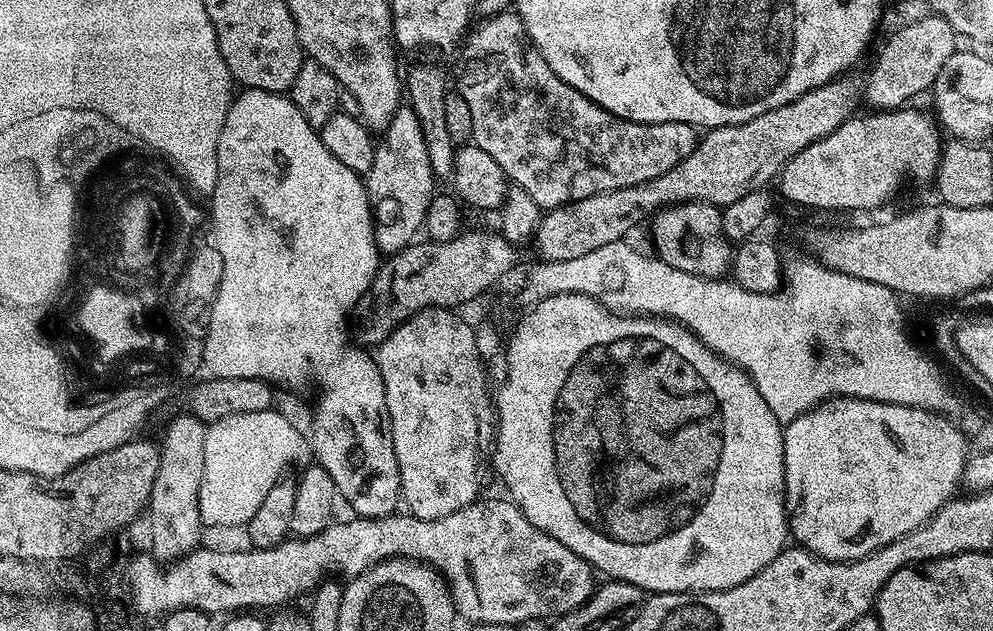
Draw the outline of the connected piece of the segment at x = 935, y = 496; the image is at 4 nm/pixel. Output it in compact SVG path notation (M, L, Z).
M833 396L831 400L824 400L816 405L816 407L810 409L806 414L794 418L784 428L784 505L788 511L788 531L791 539L795 541L799 547L805 548L805 550L812 552L816 556L821 556L824 560L860 560L862 557L868 556L876 551L877 548L881 548L890 542L894 542L898 538L902 538L902 534L910 534L910 530L922 526L922 522L926 522L947 500L951 500L957 495L956 487L959 489L964 479L964 459L968 457L968 440L966 436L960 433L960 428L956 423L957 421L955 419L941 416L939 412L927 412L921 408L898 406L897 404L883 404L882 402L874 402L873 400L859 400L853 396Z

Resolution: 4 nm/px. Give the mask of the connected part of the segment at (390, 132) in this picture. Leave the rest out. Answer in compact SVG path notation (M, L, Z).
M401 106L397 110L390 126L382 129L381 136L384 137L379 137L374 162L366 174L366 187L372 207L376 247L381 253L391 254L410 247L421 235L426 206L430 206L432 197L437 195L438 181L430 166L430 154L426 154L422 126L410 106Z

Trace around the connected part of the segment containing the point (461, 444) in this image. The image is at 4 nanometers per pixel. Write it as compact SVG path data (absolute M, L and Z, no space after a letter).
M424 308L414 314L390 338L378 345L374 359L386 390L386 410L398 458L402 504L420 520L437 520L462 510L480 492L480 436L489 435L494 420L494 400L488 397L485 357L476 341L476 328L450 308Z

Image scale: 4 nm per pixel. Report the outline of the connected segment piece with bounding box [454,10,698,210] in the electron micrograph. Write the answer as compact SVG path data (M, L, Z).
M515 11L497 12L481 21L463 41L460 77L454 84L455 91L460 92L470 105L470 119L474 122L471 143L486 150L509 181L526 190L541 210L578 202L582 198L590 198L590 194L622 190L626 186L638 186L642 182L662 178L666 170L674 170L678 162L694 154L698 132L693 125L686 122L639 124L623 120L586 98L586 94L577 88L562 82L562 78L550 70L540 51L530 46L524 34L524 23Z

